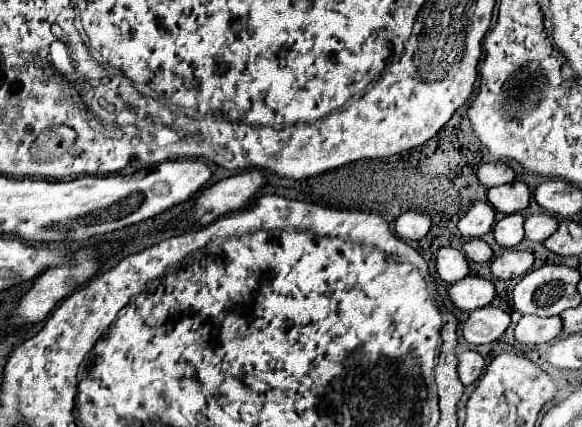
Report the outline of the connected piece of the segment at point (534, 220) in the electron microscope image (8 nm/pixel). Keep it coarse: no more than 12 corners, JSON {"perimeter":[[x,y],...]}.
{"perimeter":[[530,215],[524,221],[524,237],[544,241],[558,229],[552,215]]}

